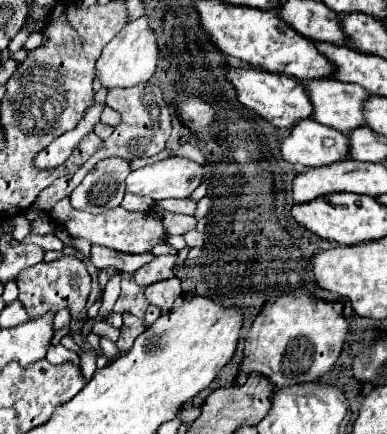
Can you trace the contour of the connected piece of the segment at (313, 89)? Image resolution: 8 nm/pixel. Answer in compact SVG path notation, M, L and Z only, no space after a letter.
M317 78L301 82L311 98L313 114L311 118L319 124L341 130L343 134L365 126L361 114L363 102L369 98L369 92L355 84L345 84L335 78Z

